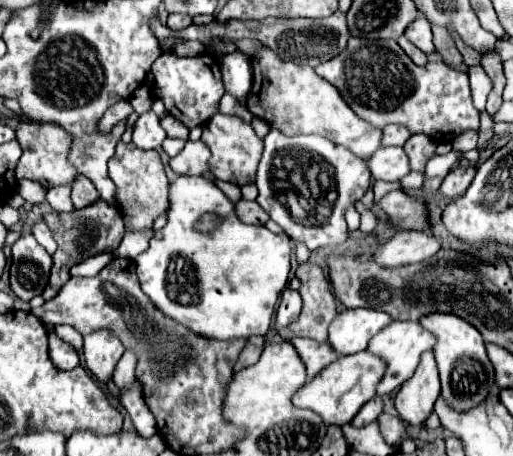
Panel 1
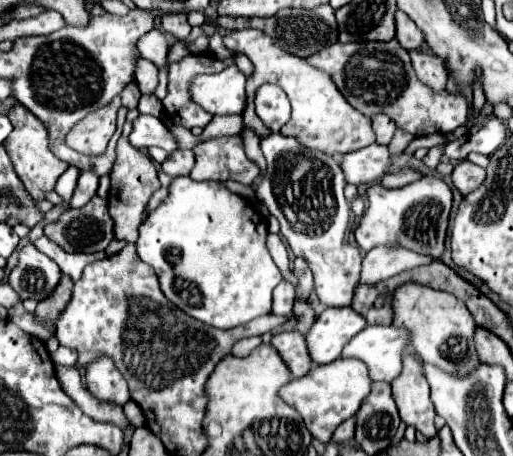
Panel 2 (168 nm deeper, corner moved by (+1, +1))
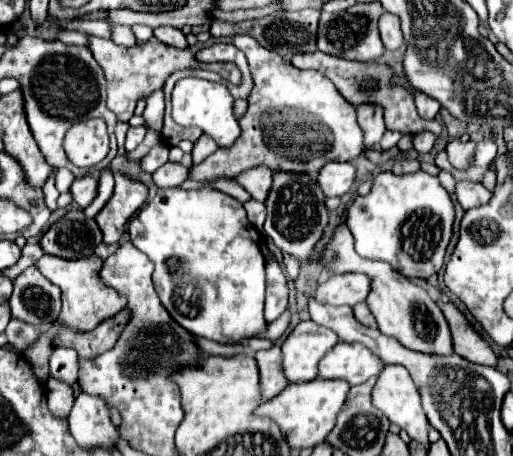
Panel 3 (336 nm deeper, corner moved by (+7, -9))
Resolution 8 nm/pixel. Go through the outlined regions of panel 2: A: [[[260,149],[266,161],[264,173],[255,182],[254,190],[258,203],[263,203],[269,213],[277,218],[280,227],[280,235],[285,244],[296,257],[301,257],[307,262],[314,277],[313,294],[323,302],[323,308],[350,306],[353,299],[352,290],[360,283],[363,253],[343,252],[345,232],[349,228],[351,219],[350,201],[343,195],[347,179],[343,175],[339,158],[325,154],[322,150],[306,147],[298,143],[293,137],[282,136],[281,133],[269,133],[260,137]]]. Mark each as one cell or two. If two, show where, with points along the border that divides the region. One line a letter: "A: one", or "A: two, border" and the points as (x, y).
A: one

